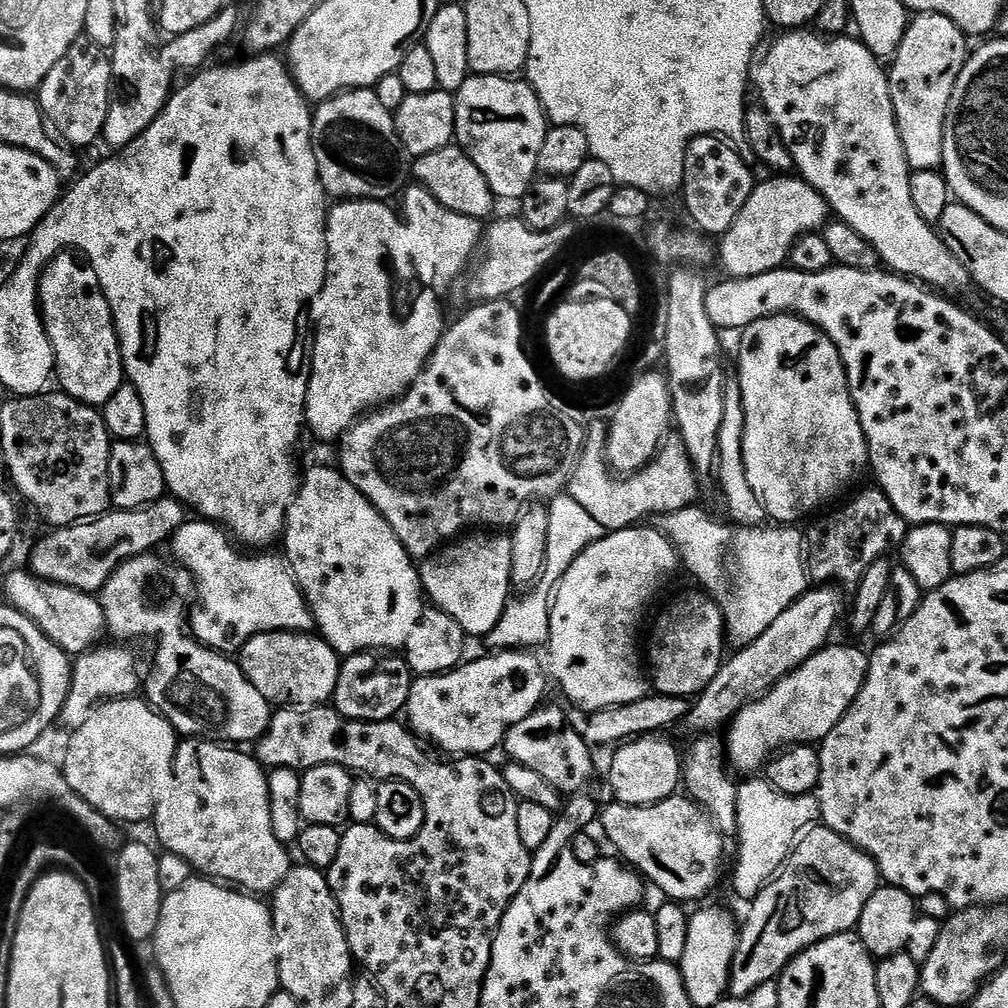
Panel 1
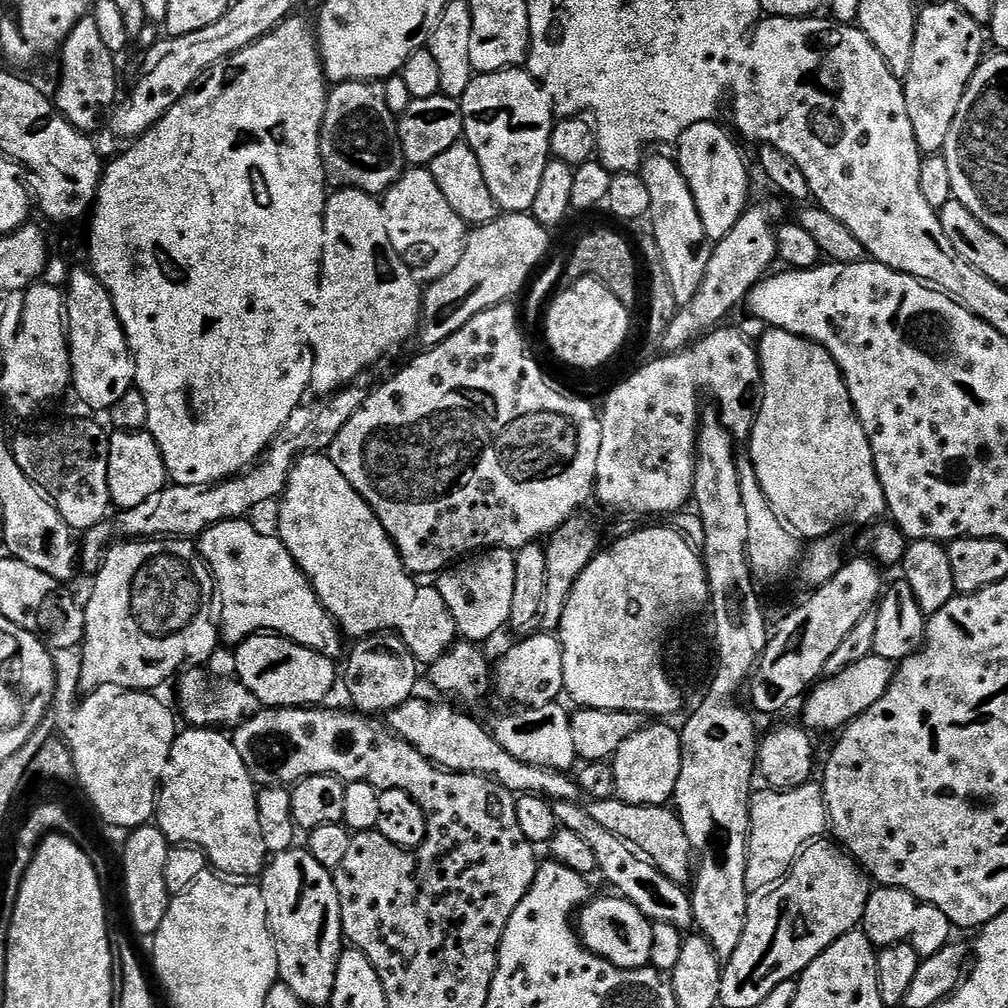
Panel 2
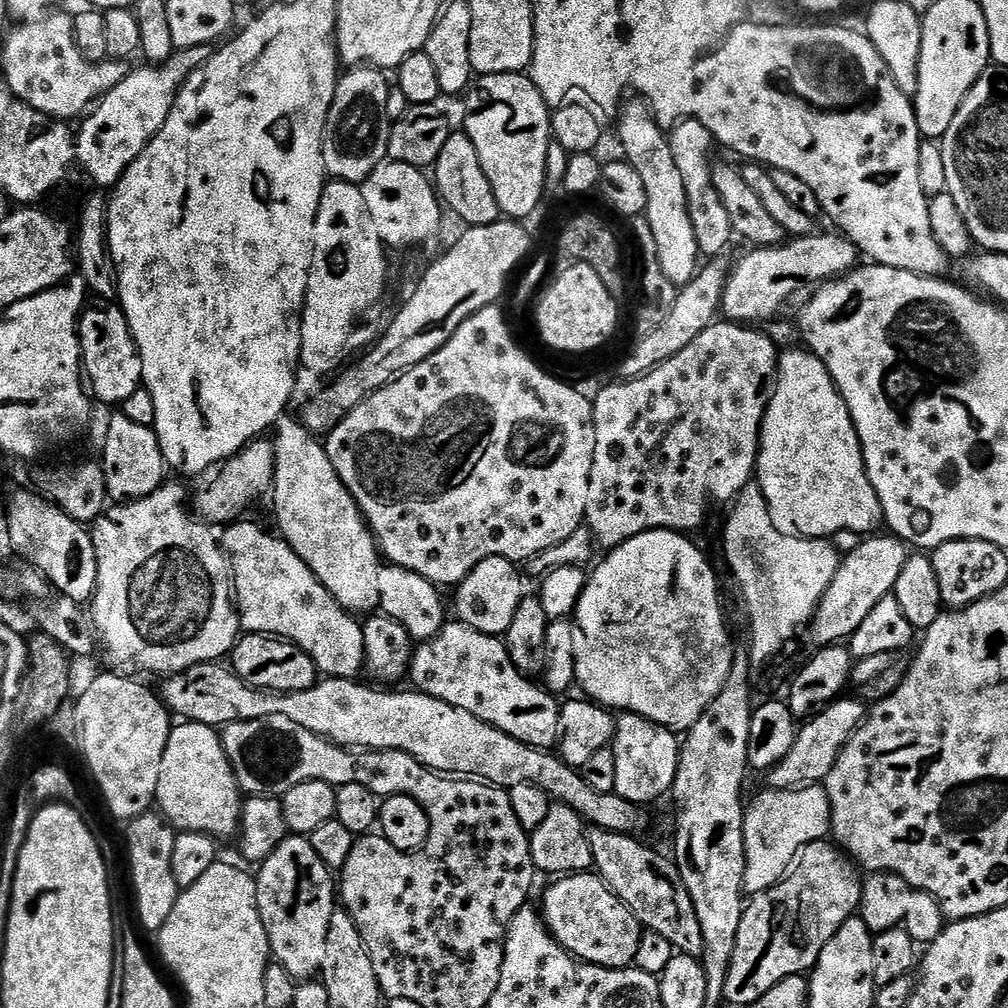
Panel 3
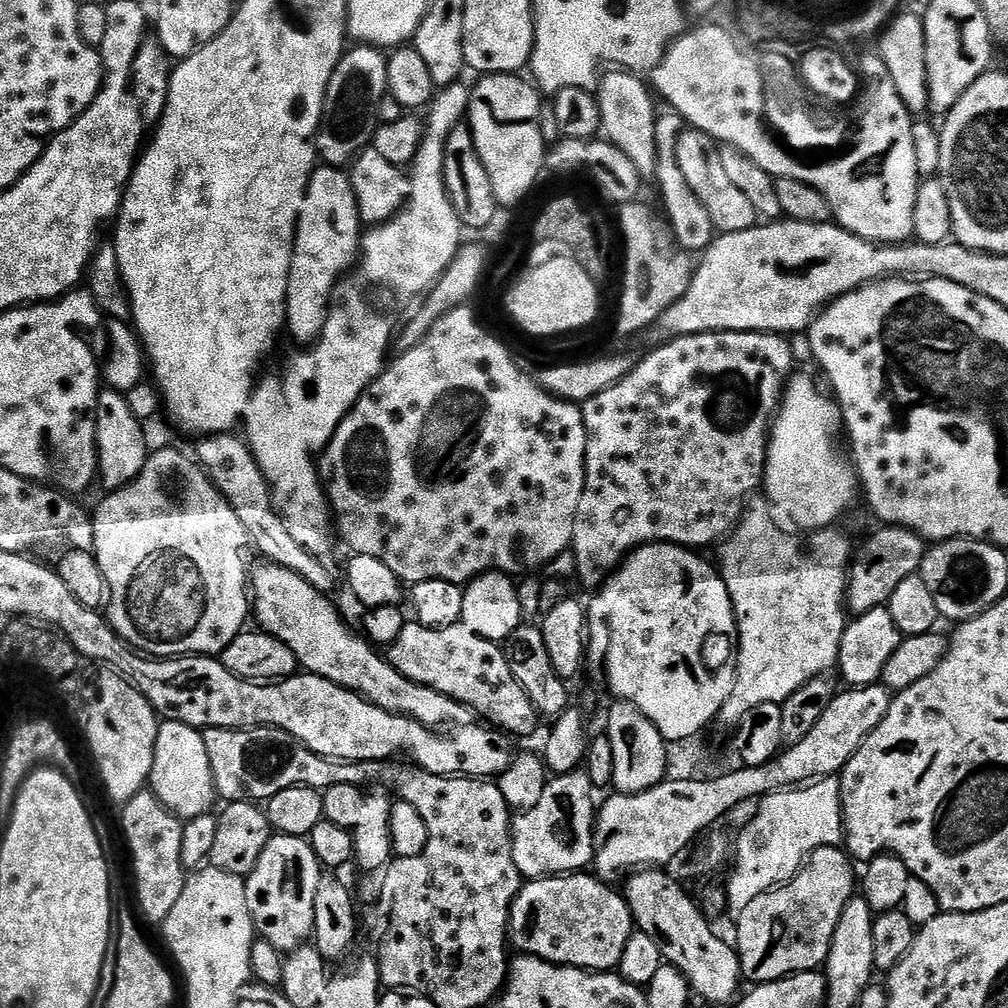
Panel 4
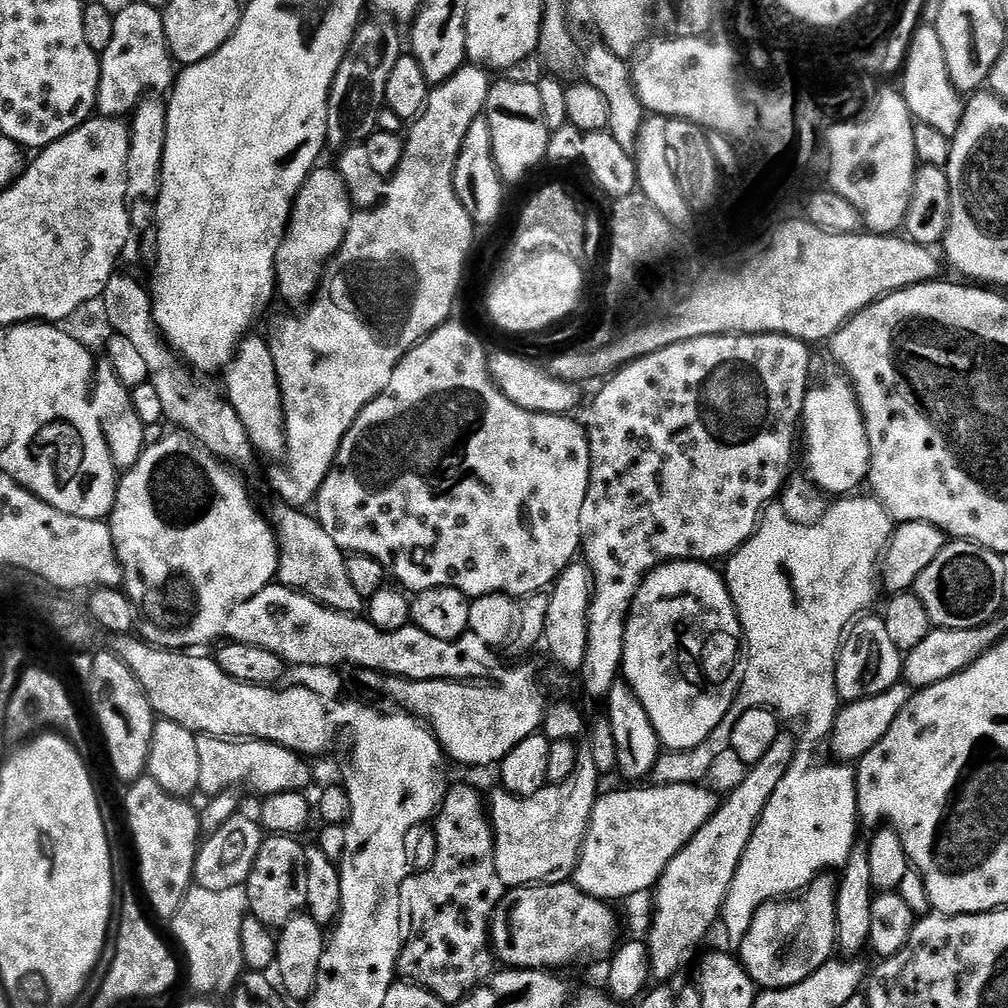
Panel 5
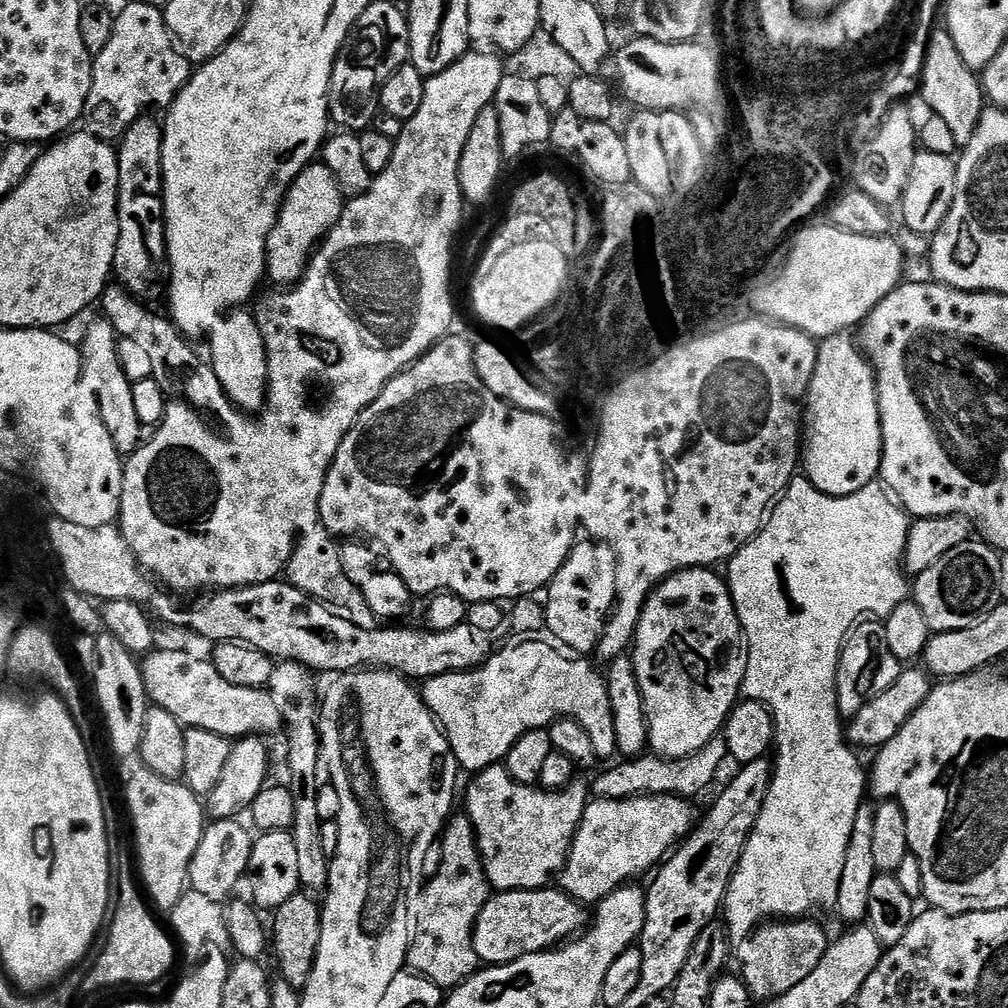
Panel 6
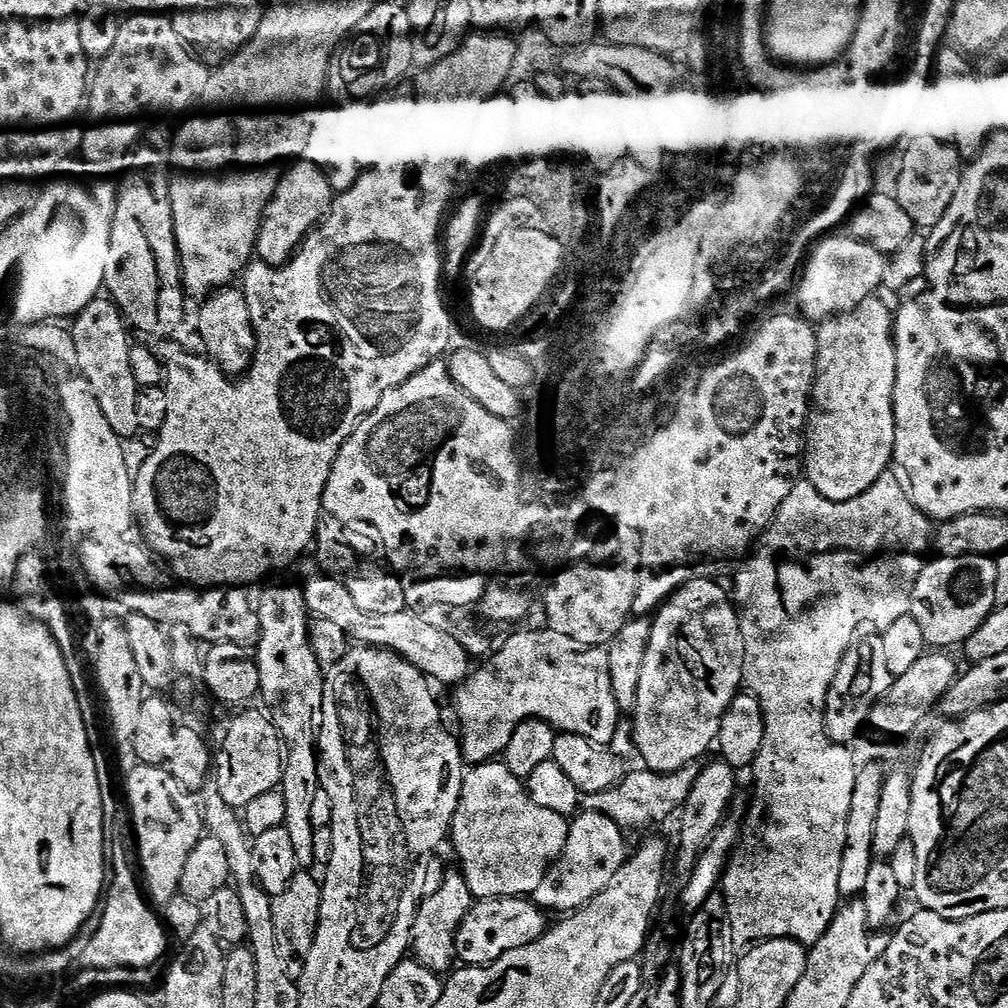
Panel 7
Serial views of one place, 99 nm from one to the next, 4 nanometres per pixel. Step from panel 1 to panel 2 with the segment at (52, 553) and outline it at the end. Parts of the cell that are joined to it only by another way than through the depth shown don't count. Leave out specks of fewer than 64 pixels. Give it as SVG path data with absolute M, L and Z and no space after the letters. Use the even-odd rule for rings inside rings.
M349 386L334 392L330 396L316 398L316 401L299 404L290 414L286 426L272 439L267 452L262 459L253 464L251 468L238 476L231 476L221 484L208 486L182 486L169 483L161 492L154 494L154 498L146 498L142 506L134 506L121 511L117 520L109 519L103 524L96 524L83 533L78 544L78 564L89 574L100 571L104 562L104 555L112 547L117 538L138 540L141 538L196 538L210 526L223 520L238 520L247 517L248 512L255 510L259 504L267 500L275 501L283 496L284 488L288 484L288 475L297 460L305 454L320 454L331 449L334 438L358 414L364 404L369 389L361 386ZM112 520L112 521L111 521ZM116 536L116 537L115 537Z

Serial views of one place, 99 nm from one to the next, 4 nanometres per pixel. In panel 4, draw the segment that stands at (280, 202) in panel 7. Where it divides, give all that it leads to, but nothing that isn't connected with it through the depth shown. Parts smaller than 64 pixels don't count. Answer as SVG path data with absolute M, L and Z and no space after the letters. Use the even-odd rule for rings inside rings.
M331 166L317 167L308 185L300 223L296 225L296 252L288 279L286 328L301 340L301 345L319 340L334 300L334 289L357 263L361 247L362 221L349 173Z

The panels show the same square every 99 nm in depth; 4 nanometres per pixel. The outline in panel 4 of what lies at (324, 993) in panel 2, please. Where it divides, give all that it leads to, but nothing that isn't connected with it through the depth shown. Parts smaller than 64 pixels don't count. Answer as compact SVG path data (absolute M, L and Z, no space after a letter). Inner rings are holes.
M273 835L266 850L262 850L262 858L258 858L258 866L254 866L254 870L244 882L246 902L250 902L250 914L259 939L270 942L270 946L274 946L282 954L305 947L313 939L314 897L318 894L321 875L322 869L318 858L305 837Z

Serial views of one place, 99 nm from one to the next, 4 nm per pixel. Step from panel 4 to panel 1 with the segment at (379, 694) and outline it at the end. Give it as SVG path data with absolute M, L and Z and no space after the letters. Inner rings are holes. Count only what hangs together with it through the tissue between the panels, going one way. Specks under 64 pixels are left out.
M203 518L192 519L172 536L170 549L196 581L198 603L190 612L195 639L215 652L236 654L250 638L263 632L313 631L312 611L300 593L292 569L279 555L249 554L237 547L221 525Z

